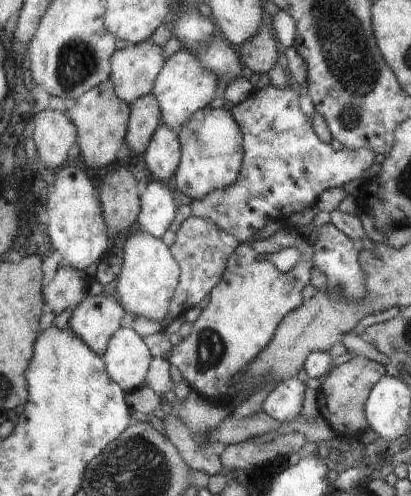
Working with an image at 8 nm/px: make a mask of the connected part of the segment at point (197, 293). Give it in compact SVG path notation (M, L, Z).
M189 216L176 231L176 238L170 247L170 252L178 260L181 266L181 283L178 285L177 293L171 301L169 316L160 323L147 319L143 316L132 316L130 327L136 329L144 336L157 333L165 329L173 319L186 313L191 307L199 306L199 303L212 292L212 289L221 281L221 276L227 267L228 257L239 245L238 241L220 227L217 227L209 218Z

